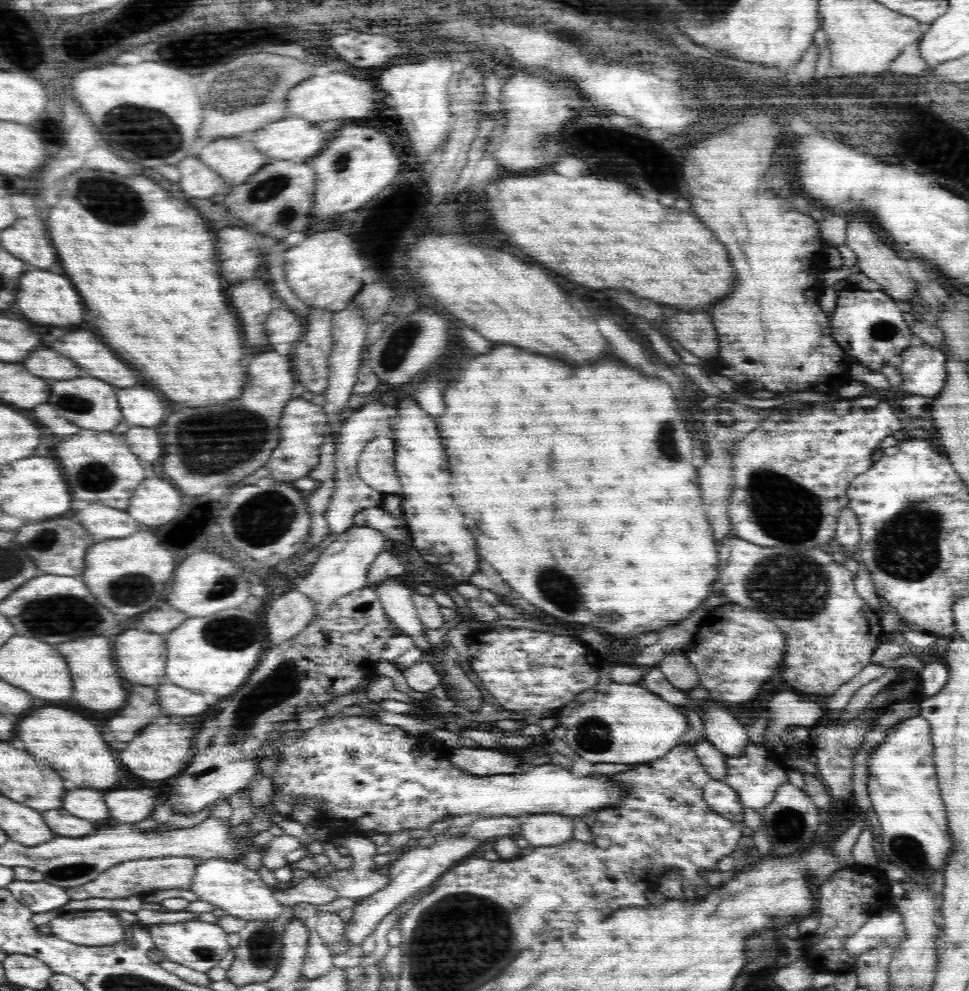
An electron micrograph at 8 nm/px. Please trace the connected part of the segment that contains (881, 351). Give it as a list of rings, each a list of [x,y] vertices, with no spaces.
[[[848,287],[838,294],[838,300],[832,318],[829,320],[833,338],[840,343],[845,356],[857,358],[868,369],[880,373],[886,362],[896,362],[903,350],[916,342],[910,326],[904,321],[904,312],[898,308],[898,304],[882,291],[866,291],[856,288],[856,292],[848,292]]]

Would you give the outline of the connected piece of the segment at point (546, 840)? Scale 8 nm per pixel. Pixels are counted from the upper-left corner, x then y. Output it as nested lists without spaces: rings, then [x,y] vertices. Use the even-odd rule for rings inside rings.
[[[560,814],[527,815],[520,825],[520,836],[530,841],[534,848],[555,845],[573,838],[573,818]]]

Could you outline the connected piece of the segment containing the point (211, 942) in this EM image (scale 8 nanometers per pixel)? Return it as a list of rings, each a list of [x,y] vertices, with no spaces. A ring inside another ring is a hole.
[[[192,918],[186,922],[158,924],[149,927],[153,942],[156,948],[163,954],[163,960],[170,960],[182,966],[188,966],[192,970],[207,973],[209,970],[218,967],[218,962],[229,950],[226,936],[228,933],[216,923],[208,923],[199,918]]]

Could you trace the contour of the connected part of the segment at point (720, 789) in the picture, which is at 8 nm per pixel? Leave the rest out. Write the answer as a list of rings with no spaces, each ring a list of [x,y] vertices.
[[[710,778],[703,788],[703,797],[712,810],[717,811],[734,821],[741,821],[744,818],[744,806],[738,792],[720,780]]]

